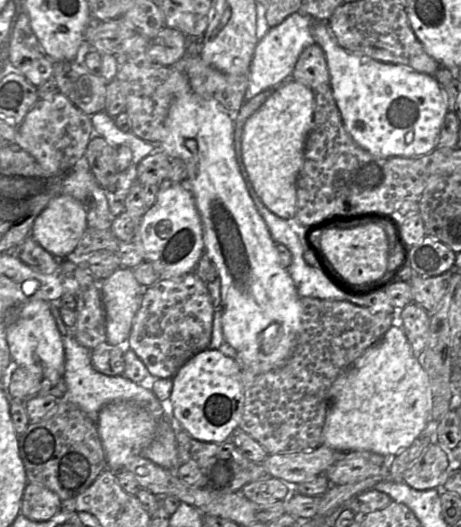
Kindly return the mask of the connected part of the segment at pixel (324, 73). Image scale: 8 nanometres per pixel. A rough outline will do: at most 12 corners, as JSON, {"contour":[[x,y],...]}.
{"contour":[[316,42],[299,55],[292,78],[312,90],[329,84]]}

